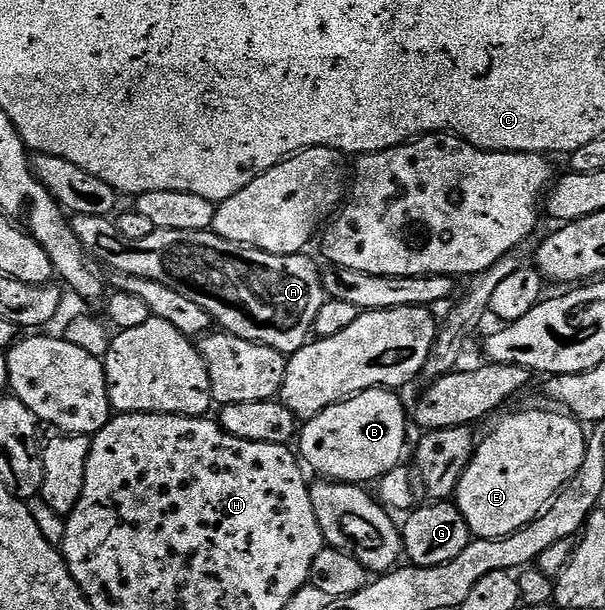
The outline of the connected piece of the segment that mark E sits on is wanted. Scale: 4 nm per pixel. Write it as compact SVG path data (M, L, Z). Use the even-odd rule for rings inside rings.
M522 409L506 417L486 438L477 442L474 458L458 481L456 504L475 538L507 537L538 518L584 463L588 433L565 411Z

